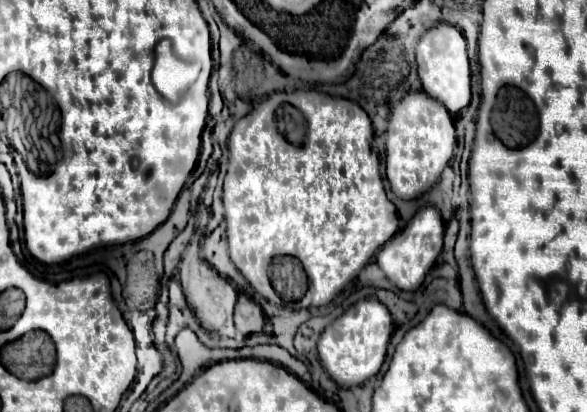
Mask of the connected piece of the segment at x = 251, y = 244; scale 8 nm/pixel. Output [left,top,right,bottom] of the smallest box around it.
[222,90,400,308]

